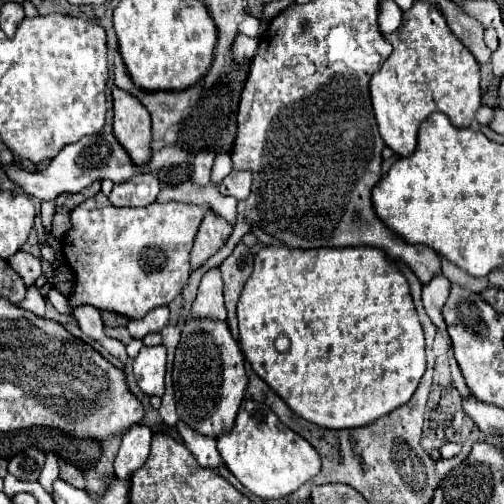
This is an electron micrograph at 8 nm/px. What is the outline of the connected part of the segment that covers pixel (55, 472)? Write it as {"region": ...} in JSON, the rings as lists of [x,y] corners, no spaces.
{"region":[[[53,453],[47,455],[47,461],[45,461],[45,467],[41,471],[41,477],[39,477],[39,483],[43,485],[43,489],[47,493],[53,493],[53,483],[59,479],[59,465],[57,465],[57,457]]]}

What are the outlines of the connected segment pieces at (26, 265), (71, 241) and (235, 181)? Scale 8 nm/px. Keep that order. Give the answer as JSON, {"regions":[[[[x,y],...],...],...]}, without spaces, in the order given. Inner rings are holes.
{"regions":[[[[17,251],[9,259],[9,265],[21,275],[21,279],[25,281],[25,285],[33,285],[43,275],[41,259],[33,257],[31,253],[25,253],[25,251]]],[[[103,193],[85,199],[71,215],[71,231],[63,239],[63,253],[67,265],[75,271],[77,289],[69,297],[71,305],[93,305],[97,309],[109,309],[129,319],[141,319],[147,311],[169,305],[183,293],[189,283],[189,251],[199,231],[201,219],[211,213],[209,205],[193,203],[151,203],[147,207],[115,207]]],[[[231,171],[221,183],[219,183],[221,195],[231,195],[235,199],[247,199],[251,193],[251,173],[249,171]]]]}

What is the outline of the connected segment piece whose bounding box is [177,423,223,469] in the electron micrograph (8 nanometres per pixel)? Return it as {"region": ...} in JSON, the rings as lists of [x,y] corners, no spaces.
{"region":[[[177,423],[179,435],[183,437],[187,449],[193,453],[197,463],[207,469],[219,469],[223,465],[223,459],[217,451],[217,439],[215,437],[205,437],[197,435],[193,429],[185,427],[185,423]]]}

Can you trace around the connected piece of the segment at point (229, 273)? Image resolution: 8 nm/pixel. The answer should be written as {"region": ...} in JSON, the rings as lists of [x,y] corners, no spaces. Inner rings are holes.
{"region":[[[239,243],[233,253],[219,265],[219,271],[223,275],[223,283],[225,283],[225,307],[227,307],[227,325],[231,329],[233,339],[239,339],[239,331],[237,331],[237,301],[241,295],[241,289],[245,285],[245,281],[249,279],[251,271],[253,271],[253,253],[249,247],[245,247],[243,243]]]}

